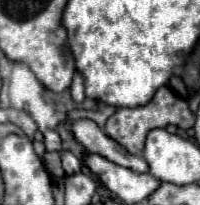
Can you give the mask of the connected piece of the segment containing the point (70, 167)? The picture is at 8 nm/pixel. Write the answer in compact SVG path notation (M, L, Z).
M61 151L61 161L63 161L63 169L67 175L81 171L81 161L71 151Z

